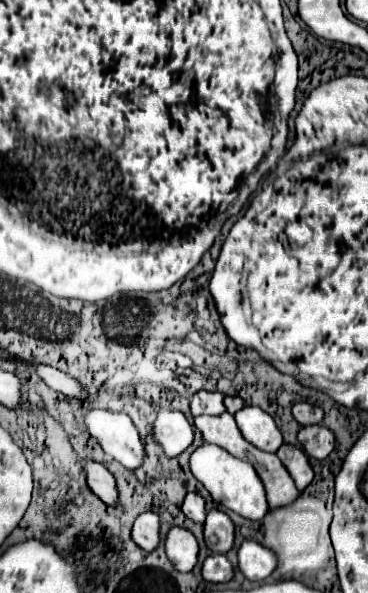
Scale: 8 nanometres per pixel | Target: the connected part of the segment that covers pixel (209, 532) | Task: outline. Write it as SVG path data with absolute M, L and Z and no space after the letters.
M212 509L204 523L204 541L212 553L228 553L234 547L234 523L232 519Z

